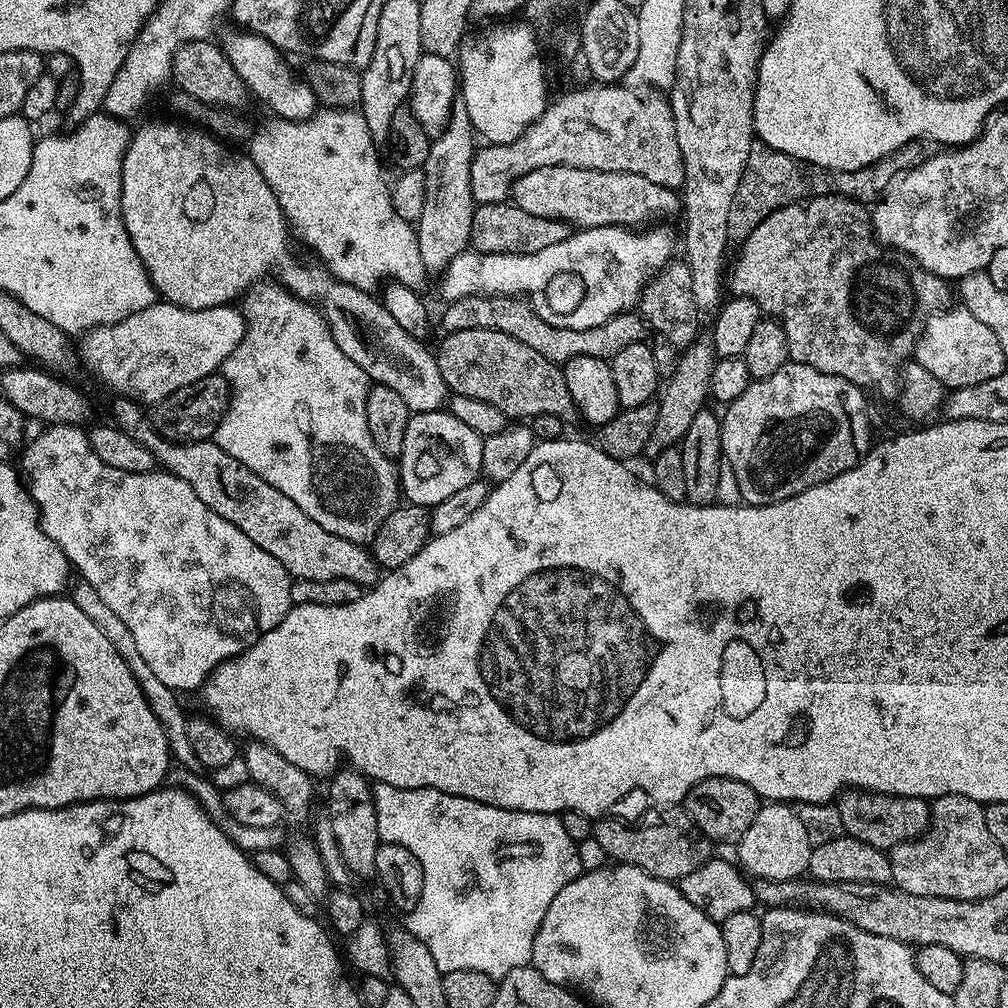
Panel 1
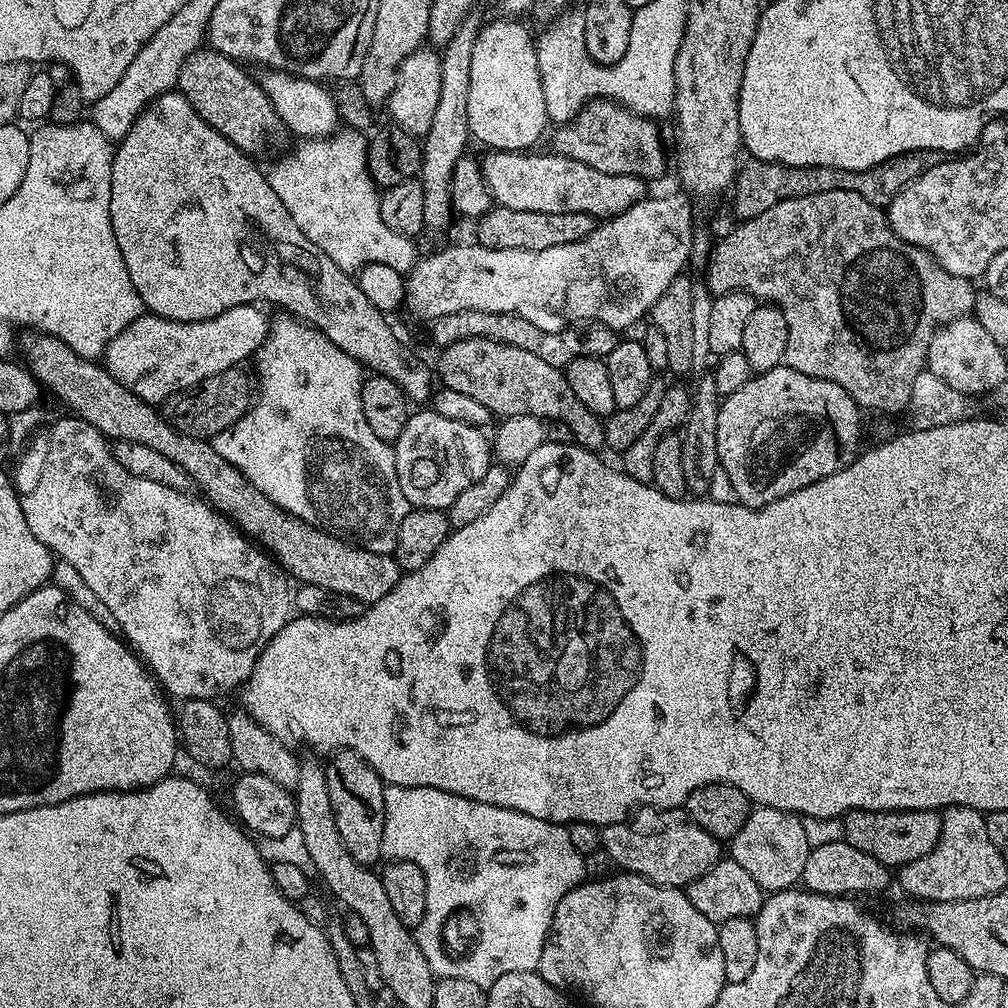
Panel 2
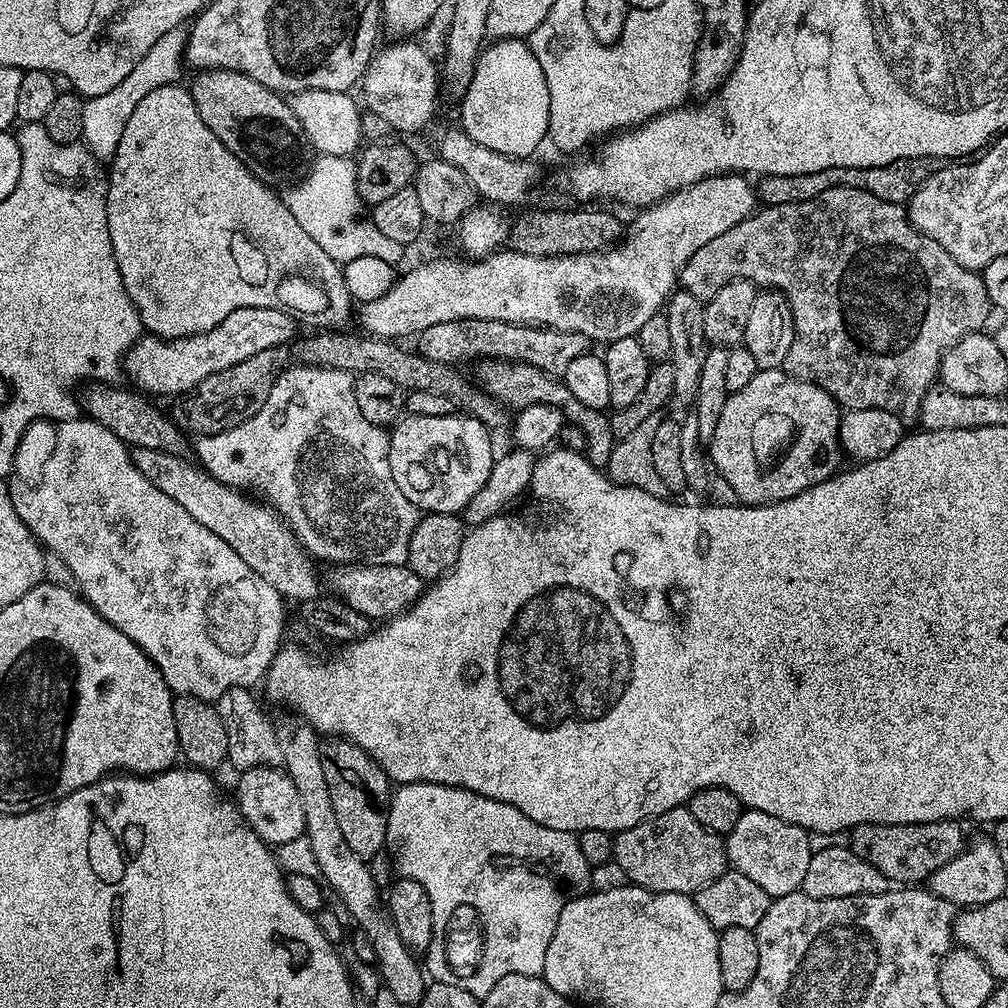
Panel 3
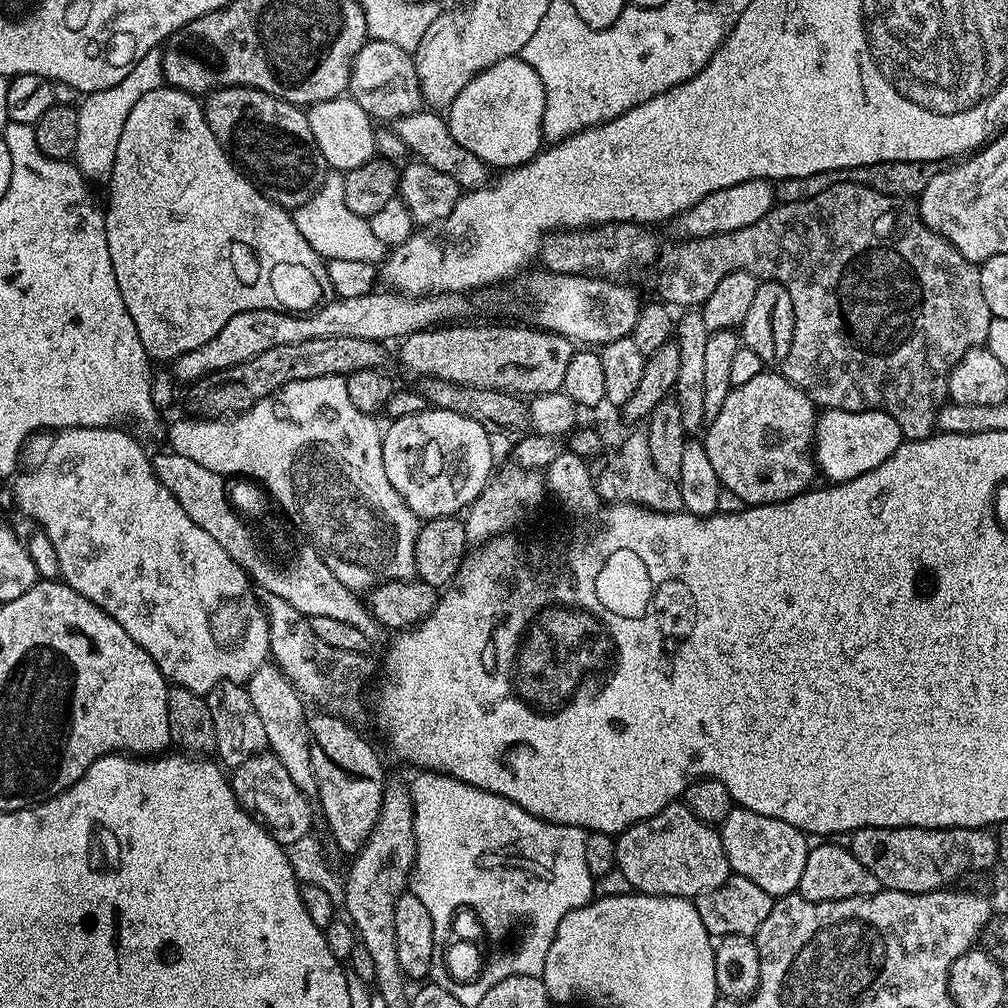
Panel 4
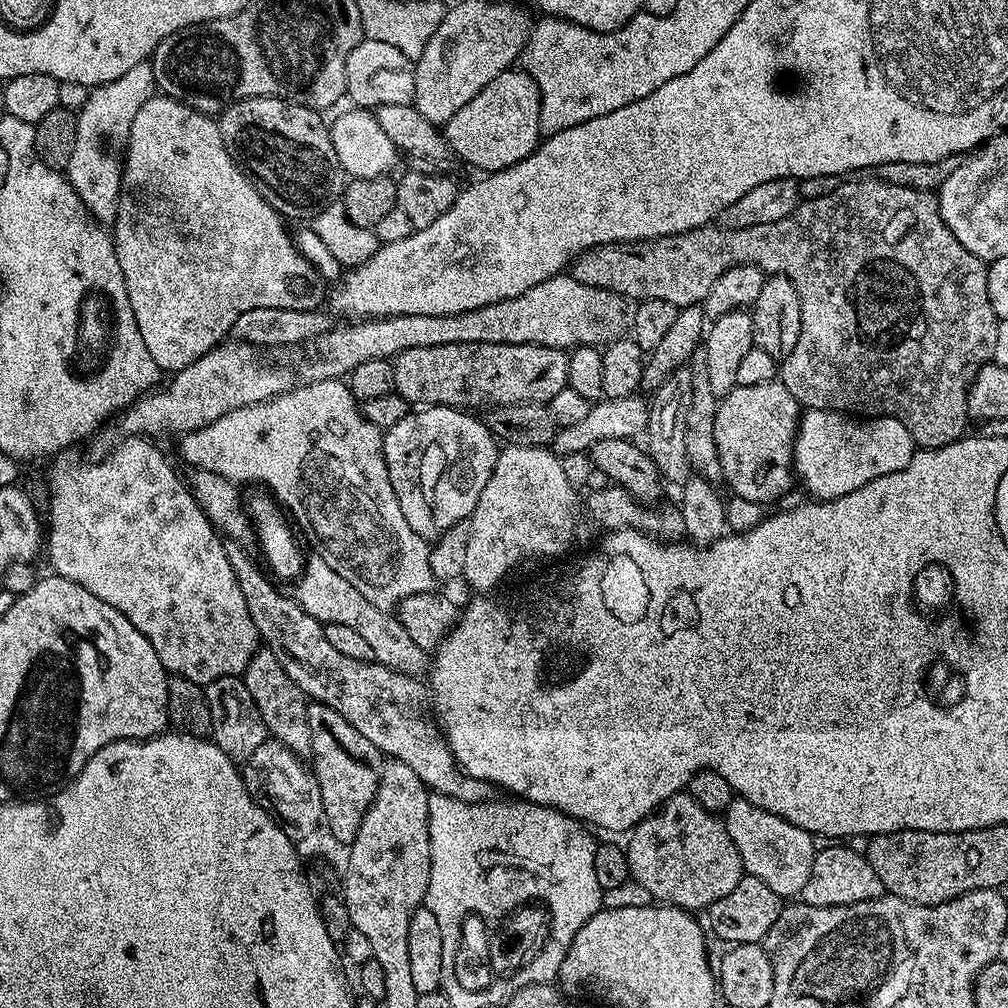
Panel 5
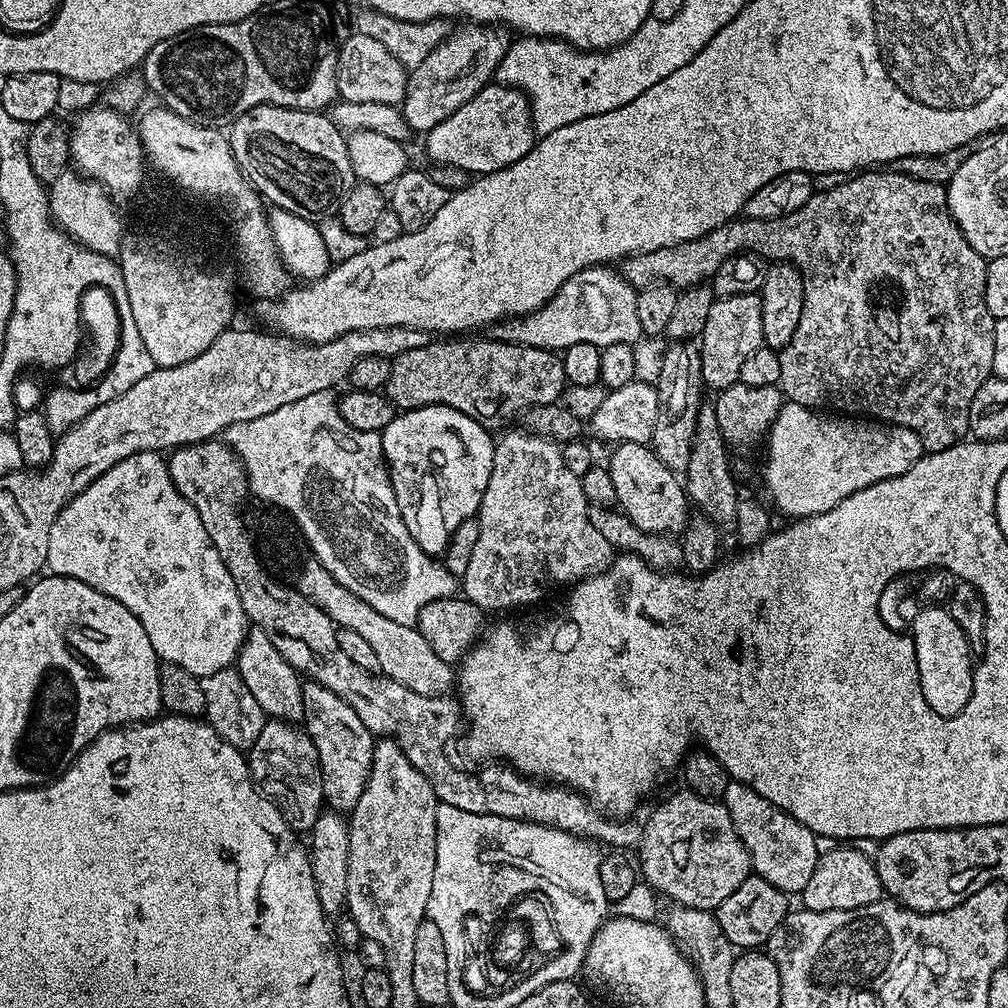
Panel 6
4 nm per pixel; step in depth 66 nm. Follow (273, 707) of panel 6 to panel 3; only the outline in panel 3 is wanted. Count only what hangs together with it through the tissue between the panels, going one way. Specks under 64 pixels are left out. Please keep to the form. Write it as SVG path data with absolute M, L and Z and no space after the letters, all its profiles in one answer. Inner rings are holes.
M299 718L291 719L279 721L276 724L276 733L278 734L278 742L282 746L282 758L284 759L282 767L287 772L290 782L294 782L294 787L298 789L298 798L302 801L302 811L306 818L304 836L308 838L310 847L314 852L315 861L318 862L319 879L328 888L329 886L332 887L333 893L331 895L345 904L351 919L355 921L360 930L369 935L370 943L374 946L374 954L376 955L375 967L380 973L383 987L390 989L401 1006L419 1005L420 999L424 997L426 987L425 969L422 967L421 961L420 964L416 961L419 959L414 955L412 949L406 946L406 942L402 942L402 938L398 938L398 930L382 903L382 892L376 889L376 880L372 877L371 870L368 869L370 867L369 861L363 860L358 854L354 854L354 850L350 850L350 846L346 842L346 837L342 835L342 829L338 826L338 817L334 815L334 805L330 803L330 790L326 787L326 773L322 771L321 737L316 729L306 721Z

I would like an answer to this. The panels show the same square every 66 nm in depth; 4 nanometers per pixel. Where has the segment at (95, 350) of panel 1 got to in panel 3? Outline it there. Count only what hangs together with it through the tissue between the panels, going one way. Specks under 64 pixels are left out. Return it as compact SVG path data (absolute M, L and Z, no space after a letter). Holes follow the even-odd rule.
M273 308L234 310L230 318L222 318L214 330L206 330L202 334L177 340L161 340L159 336L151 334L141 335L141 340L137 344L133 343L125 352L122 368L141 393L152 398L176 398L198 386L202 378L218 374L218 370L230 370L230 366L238 366L238 362L246 362L246 358L254 358L254 354L262 354L262 350L282 348L289 343L287 340L295 341L295 323L297 321L289 313Z

